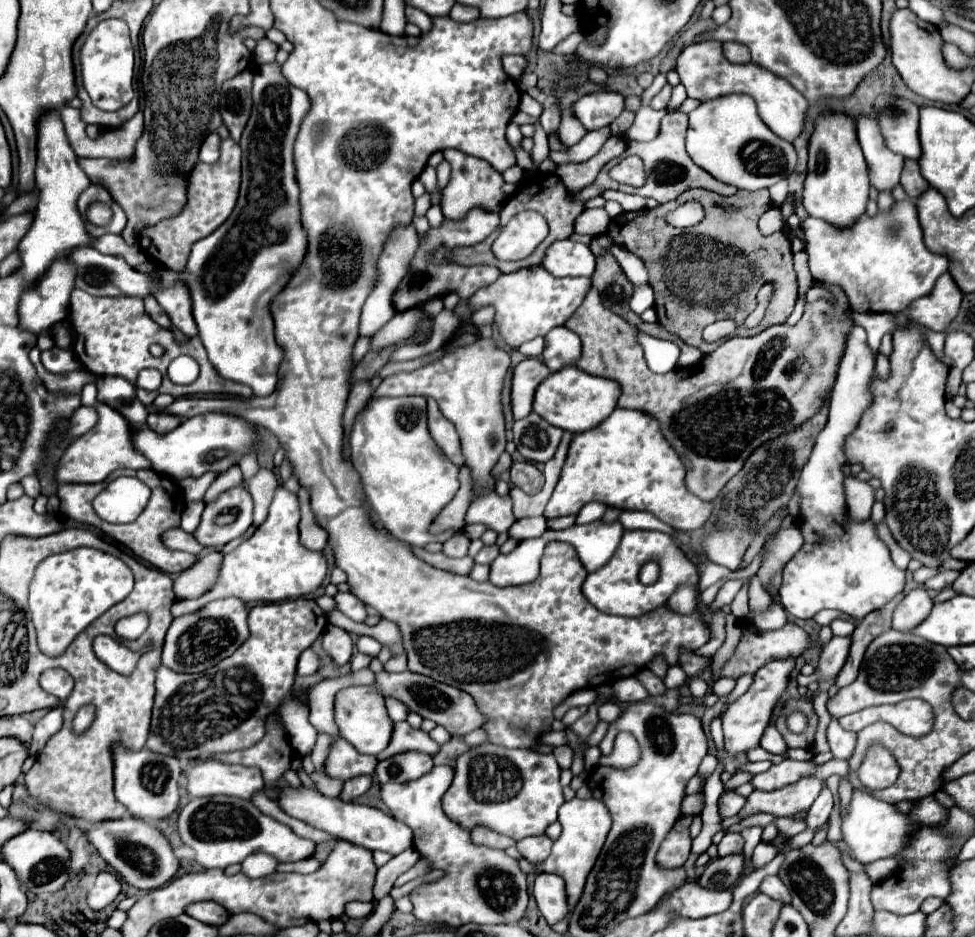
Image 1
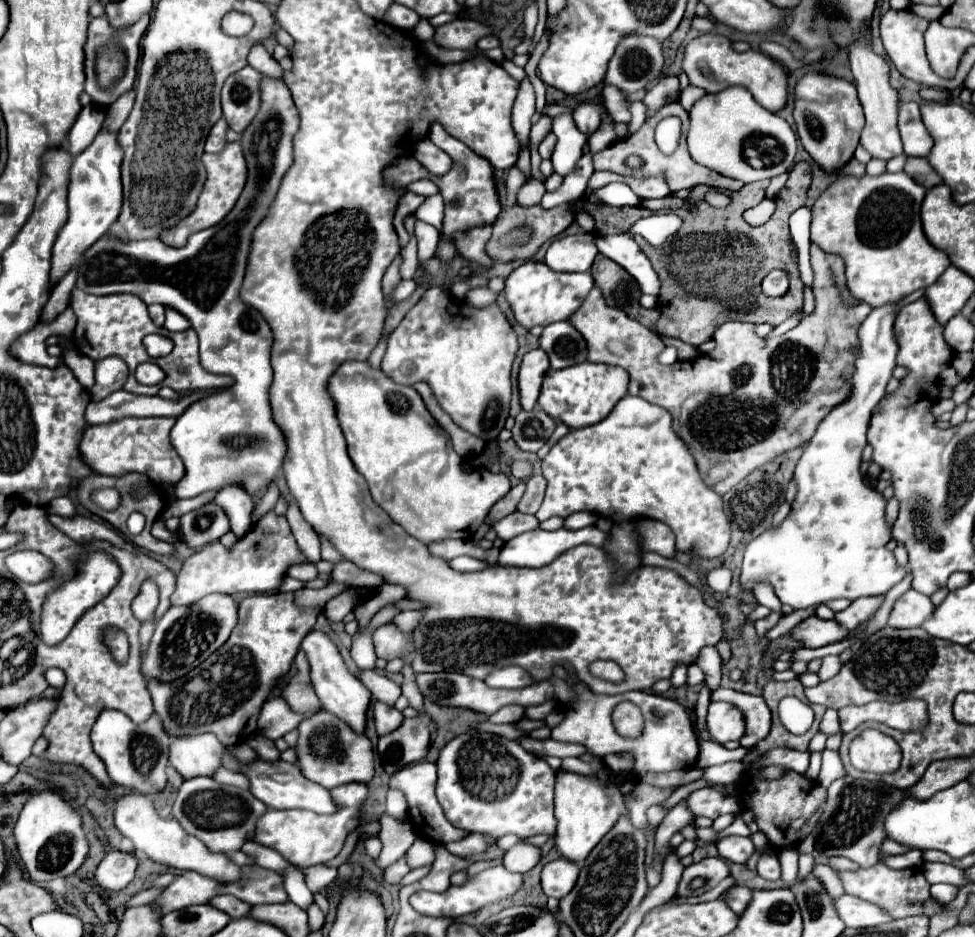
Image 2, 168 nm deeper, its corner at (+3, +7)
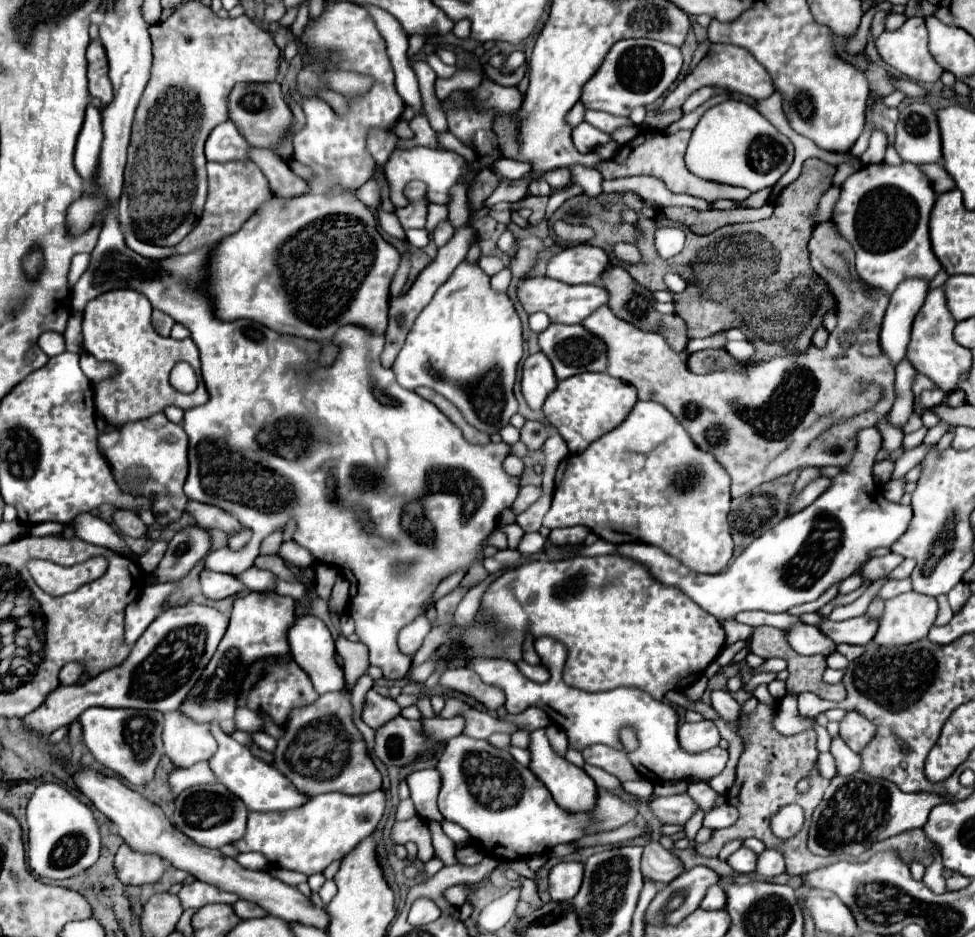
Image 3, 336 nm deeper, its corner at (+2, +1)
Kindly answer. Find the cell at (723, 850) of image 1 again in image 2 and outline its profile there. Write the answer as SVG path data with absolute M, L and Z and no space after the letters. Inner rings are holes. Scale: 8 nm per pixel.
M725 836L725 838L717 840L717 850L719 850L721 858L727 858L729 862L743 864L743 862L747 862L747 858L753 854L755 848L753 848L751 838Z

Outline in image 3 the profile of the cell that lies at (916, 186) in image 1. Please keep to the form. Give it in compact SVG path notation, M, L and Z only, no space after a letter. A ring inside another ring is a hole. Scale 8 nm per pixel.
M922 164L920 168L922 168L922 172L930 178L932 188L934 188L936 194L948 192L948 190L952 190L952 188L956 186L954 180L950 178L950 174L944 170L942 164Z

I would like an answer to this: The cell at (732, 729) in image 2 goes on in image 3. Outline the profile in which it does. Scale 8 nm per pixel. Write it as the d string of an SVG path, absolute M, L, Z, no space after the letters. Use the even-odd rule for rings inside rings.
M702 720L696 724L684 722L678 728L678 742L686 752L704 752L718 746L720 734L716 724L710 720Z

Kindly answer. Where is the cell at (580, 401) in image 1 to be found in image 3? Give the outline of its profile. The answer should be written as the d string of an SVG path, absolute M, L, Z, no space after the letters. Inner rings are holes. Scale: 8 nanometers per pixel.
M582 372L558 382L558 388L544 402L544 414L566 440L570 454L578 454L586 450L586 446L590 446L598 436L604 436L620 426L636 402L636 390L628 382L622 382L606 372Z

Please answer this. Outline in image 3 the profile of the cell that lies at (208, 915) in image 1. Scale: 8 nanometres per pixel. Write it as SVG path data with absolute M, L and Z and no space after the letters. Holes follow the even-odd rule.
M238 900L238 902L234 904L234 910L236 910L236 914L238 914L240 918L262 918L262 916L268 914L264 908L260 908L258 904L248 902L248 900Z

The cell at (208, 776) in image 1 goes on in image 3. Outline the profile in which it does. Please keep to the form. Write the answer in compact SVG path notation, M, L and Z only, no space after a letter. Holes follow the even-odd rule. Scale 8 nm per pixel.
M178 710L164 714L162 740L166 756L176 766L192 766L200 760L210 760L218 750L208 724L190 722L190 718L178 714Z

